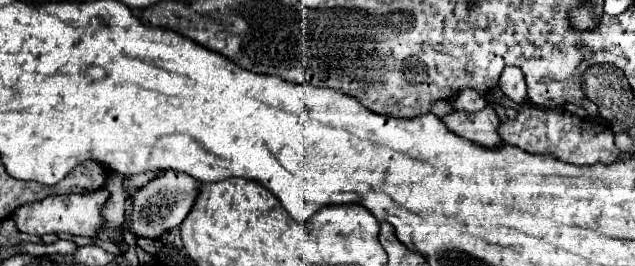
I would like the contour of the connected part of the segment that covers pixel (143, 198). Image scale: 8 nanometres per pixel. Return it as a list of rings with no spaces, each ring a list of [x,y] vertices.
[[[164,171],[160,177],[156,177],[146,187],[142,187],[138,193],[132,195],[134,213],[132,213],[130,229],[138,237],[160,239],[168,229],[178,227],[186,219],[186,215],[188,215],[188,211],[194,205],[194,199],[198,195],[198,187],[200,187],[200,181],[196,181],[194,177],[188,177],[186,173]]]

